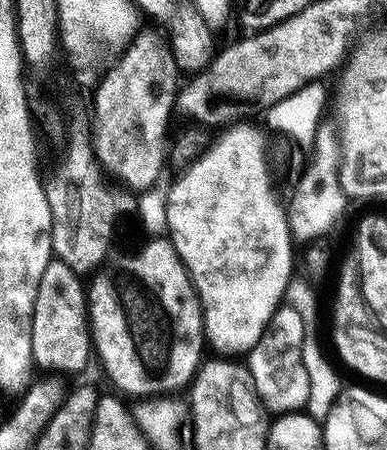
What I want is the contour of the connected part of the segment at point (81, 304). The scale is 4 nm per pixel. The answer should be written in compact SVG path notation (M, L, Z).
M52 260L39 279L39 291L35 295L35 311L31 323L31 347L33 360L45 371L81 369L89 361L89 302L82 278L67 263Z

